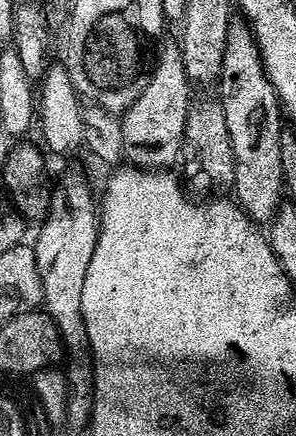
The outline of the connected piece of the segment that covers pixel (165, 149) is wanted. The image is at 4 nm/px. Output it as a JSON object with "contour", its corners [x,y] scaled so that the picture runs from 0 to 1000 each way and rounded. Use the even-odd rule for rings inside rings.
{"contour":[[[601,103],[557,106],[534,117],[530,149],[507,172],[497,200],[476,211],[476,220],[463,220],[463,229],[449,229],[439,248],[416,255],[402,282],[402,298],[419,312],[416,351],[426,369],[466,381],[473,390],[574,383],[574,372],[601,358],[605,342],[625,335],[618,305],[632,257],[652,241],[649,200],[635,190],[618,122],[605,117]]]}

